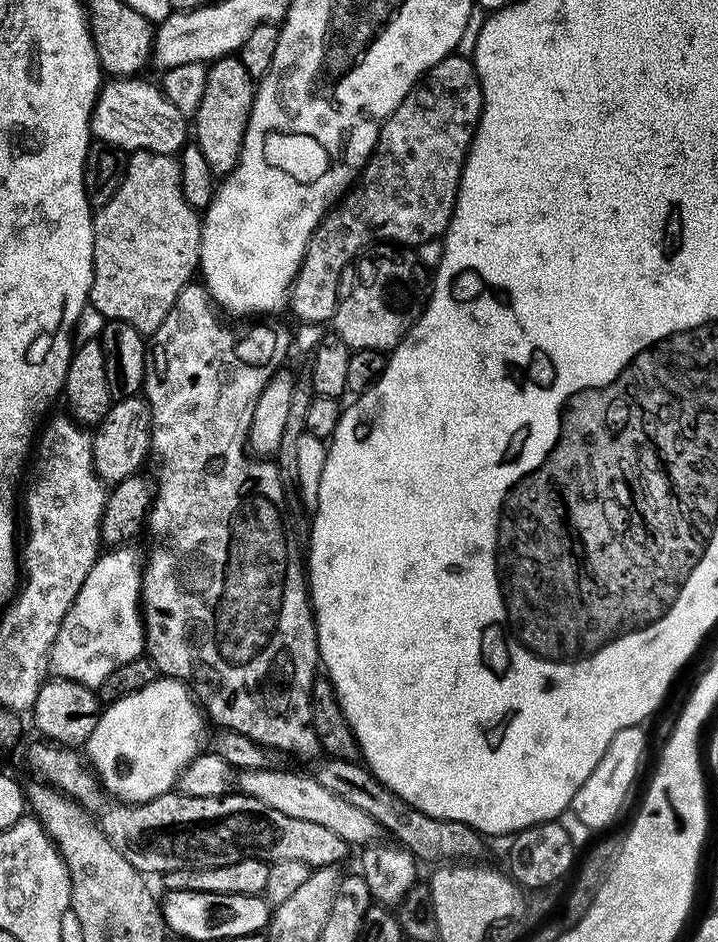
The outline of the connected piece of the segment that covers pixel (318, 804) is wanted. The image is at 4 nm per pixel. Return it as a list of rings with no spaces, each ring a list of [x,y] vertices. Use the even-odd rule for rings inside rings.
[[[279,767],[243,769],[238,776],[239,791],[245,796],[258,798],[258,802],[266,802],[274,810],[282,810],[282,814],[290,814],[290,818],[302,818],[310,822],[318,822],[318,826],[326,826],[326,830],[334,830],[338,838],[347,840],[349,845],[367,845],[381,835],[382,829],[370,814],[358,810],[358,806],[350,806],[346,798],[326,790],[315,780],[313,775],[298,776],[294,772],[279,772]]]

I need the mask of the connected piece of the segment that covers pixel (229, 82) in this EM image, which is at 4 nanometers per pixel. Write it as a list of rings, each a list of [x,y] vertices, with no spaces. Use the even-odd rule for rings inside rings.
[[[239,55],[224,56],[213,61],[208,68],[206,91],[192,118],[192,132],[195,143],[204,154],[213,175],[228,175],[237,164],[254,95],[254,80],[242,64]]]

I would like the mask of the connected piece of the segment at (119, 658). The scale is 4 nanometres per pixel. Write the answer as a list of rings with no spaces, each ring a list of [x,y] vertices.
[[[116,546],[97,556],[52,643],[50,672],[96,690],[119,668],[145,655],[142,615],[142,556],[132,546]]]

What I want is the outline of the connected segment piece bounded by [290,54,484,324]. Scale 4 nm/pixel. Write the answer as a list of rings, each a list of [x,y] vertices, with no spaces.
[[[448,55],[429,69],[406,94],[398,110],[394,110],[394,114],[390,114],[381,124],[376,149],[364,165],[363,172],[339,203],[329,208],[324,221],[314,230],[290,293],[290,312],[298,319],[305,320],[308,324],[331,321],[336,312],[338,293],[341,291],[340,275],[344,271],[347,273],[353,261],[369,246],[377,242],[395,242],[400,246],[428,244],[435,236],[436,239],[443,237],[448,231],[448,223],[460,189],[464,160],[468,156],[469,146],[472,145],[472,136],[480,121],[480,113],[484,111],[484,95],[480,89],[476,66],[467,55],[458,55]]]

